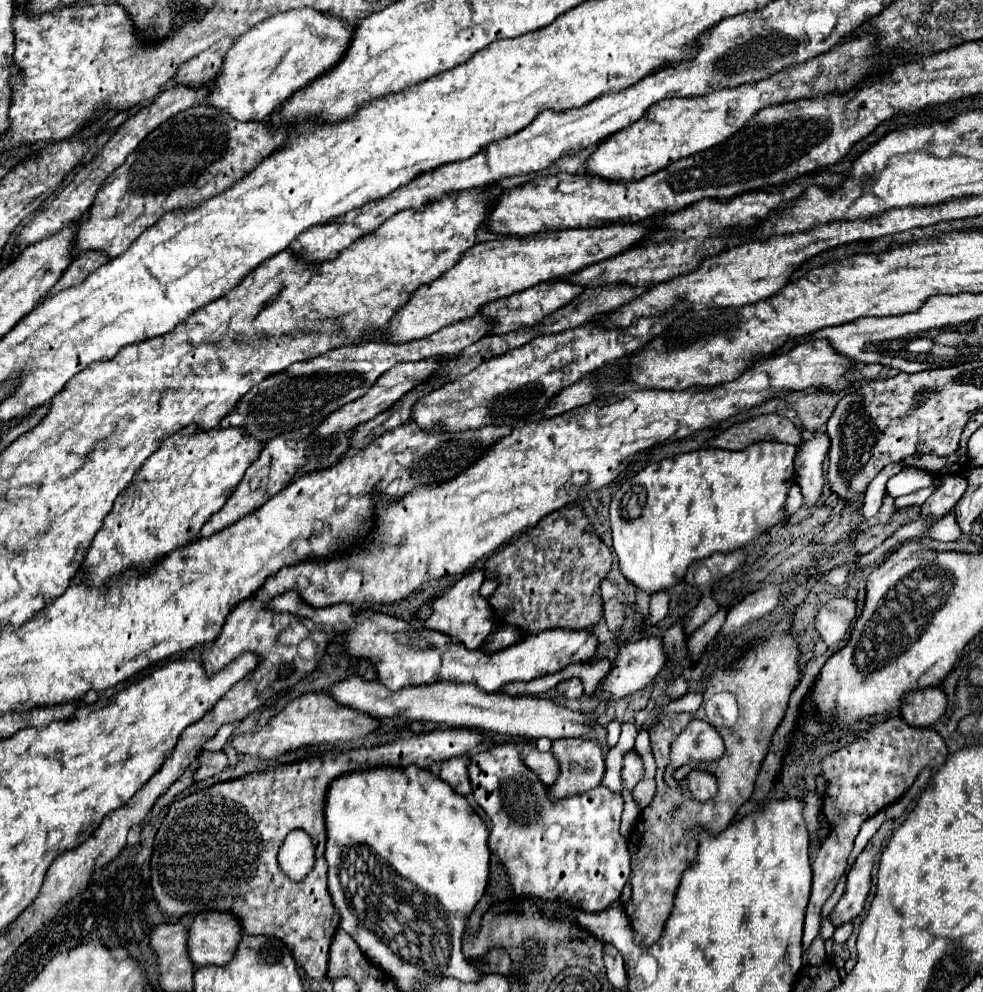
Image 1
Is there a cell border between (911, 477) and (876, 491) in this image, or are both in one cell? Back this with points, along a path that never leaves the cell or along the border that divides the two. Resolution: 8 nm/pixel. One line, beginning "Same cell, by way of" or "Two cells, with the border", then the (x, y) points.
Two cells, with the border (887, 494), (886, 484), (888, 480), (905, 467)

